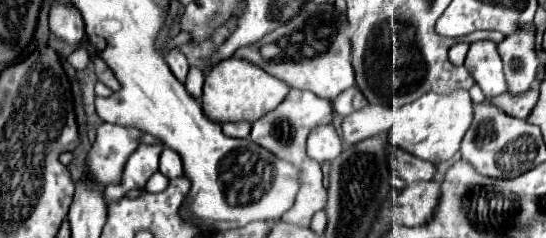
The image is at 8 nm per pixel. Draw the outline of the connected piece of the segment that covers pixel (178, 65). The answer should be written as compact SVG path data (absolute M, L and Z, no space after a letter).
M173 49L173 51L169 51L169 53L165 55L165 61L167 61L169 69L173 71L173 75L175 75L181 83L185 83L185 79L187 79L187 69L189 69L185 55Z

